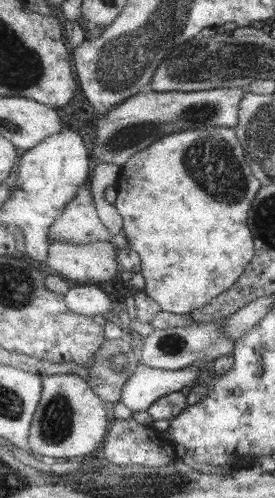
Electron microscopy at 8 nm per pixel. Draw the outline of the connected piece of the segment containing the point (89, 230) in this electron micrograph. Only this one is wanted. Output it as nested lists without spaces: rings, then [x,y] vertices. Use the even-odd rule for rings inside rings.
[[[85,183],[79,186],[77,194],[64,210],[61,218],[49,230],[50,243],[61,241],[73,245],[89,245],[115,242],[114,234],[109,232],[99,217],[92,189],[89,190]]]

